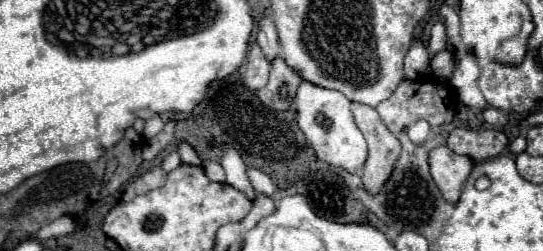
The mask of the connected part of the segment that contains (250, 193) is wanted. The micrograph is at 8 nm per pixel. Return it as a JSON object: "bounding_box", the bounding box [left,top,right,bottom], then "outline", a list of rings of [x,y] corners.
{"bounding_box":[220,143,256,199],"outline":[[[228,143],[222,145],[222,153],[224,155],[222,155],[220,163],[222,163],[224,171],[226,171],[226,183],[232,185],[234,189],[242,191],[248,199],[254,199],[256,191],[252,189],[252,185],[250,185],[250,181],[246,177],[246,165],[244,165],[240,153],[236,153],[236,149],[232,145],[228,145]]]}

